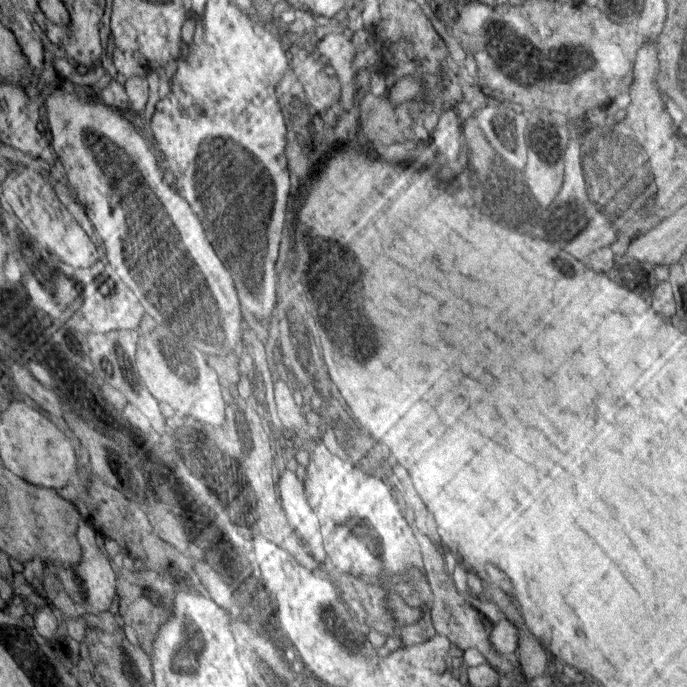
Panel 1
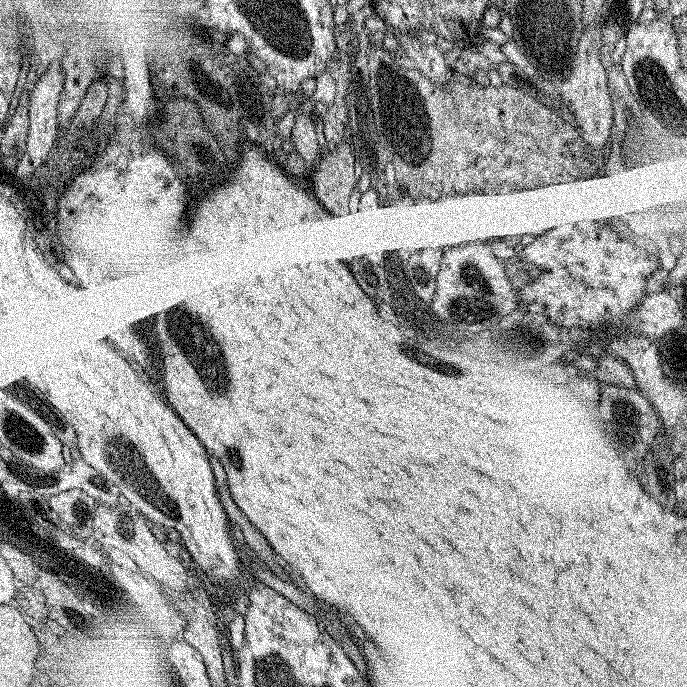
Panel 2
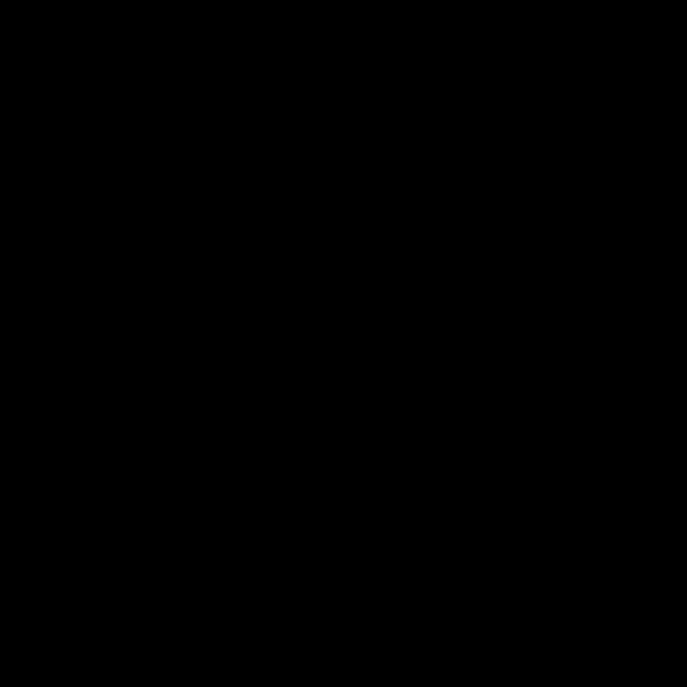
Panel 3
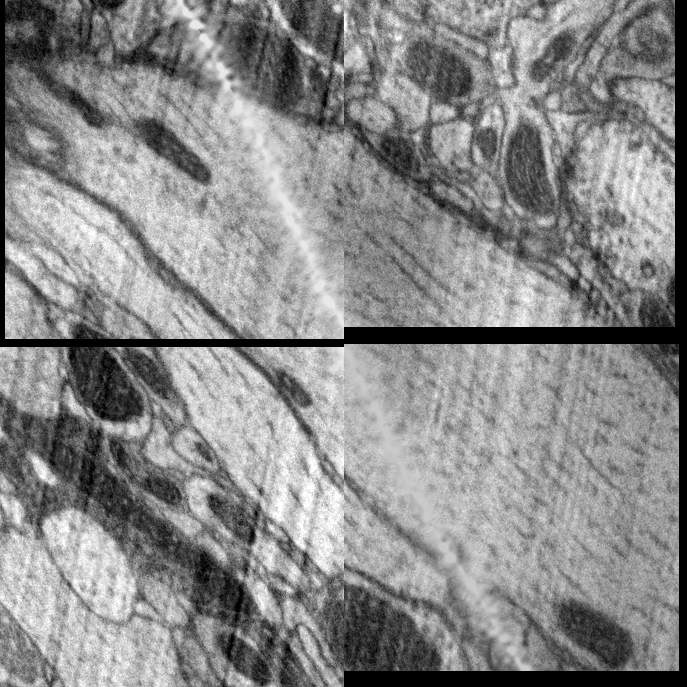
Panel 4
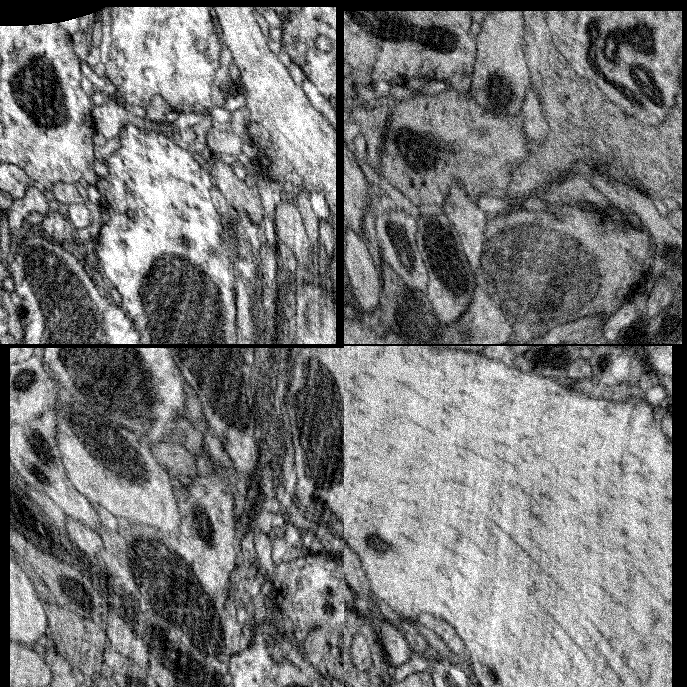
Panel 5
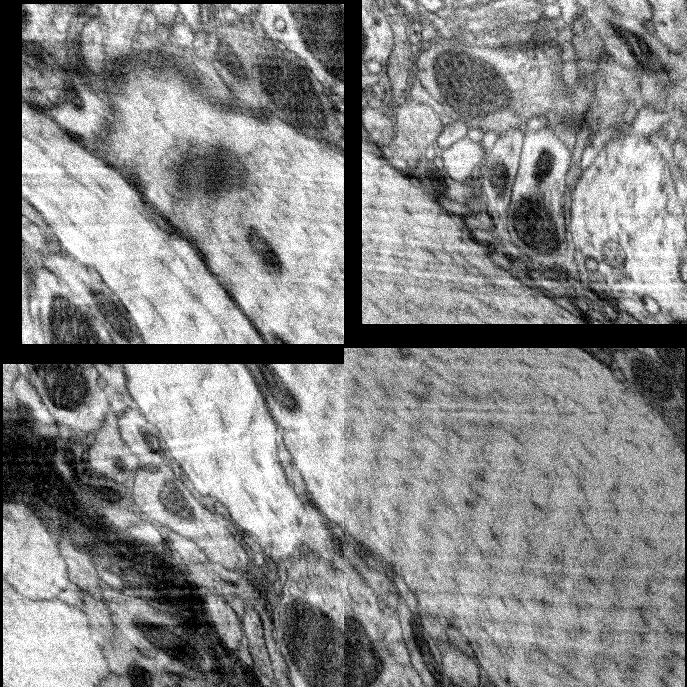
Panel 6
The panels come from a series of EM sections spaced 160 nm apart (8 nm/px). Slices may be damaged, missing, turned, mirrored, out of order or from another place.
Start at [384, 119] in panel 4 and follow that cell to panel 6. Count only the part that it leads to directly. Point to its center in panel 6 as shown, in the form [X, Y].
[381, 128]

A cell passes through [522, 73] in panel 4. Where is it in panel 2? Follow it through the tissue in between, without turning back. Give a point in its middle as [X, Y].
[469, 298]

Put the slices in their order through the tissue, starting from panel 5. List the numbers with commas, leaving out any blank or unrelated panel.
5, 1, 2, 6, 4

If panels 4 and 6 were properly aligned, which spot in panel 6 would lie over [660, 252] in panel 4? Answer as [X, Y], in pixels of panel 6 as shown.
[662, 298]

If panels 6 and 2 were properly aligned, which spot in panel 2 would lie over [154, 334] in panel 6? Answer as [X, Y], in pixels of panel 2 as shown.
[103, 437]

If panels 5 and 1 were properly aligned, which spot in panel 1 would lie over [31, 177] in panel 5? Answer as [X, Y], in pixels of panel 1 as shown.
[107, 57]

